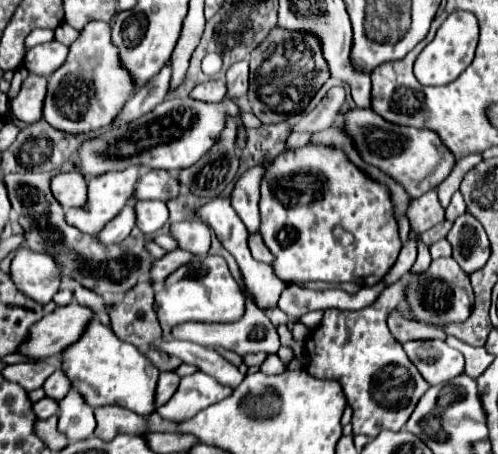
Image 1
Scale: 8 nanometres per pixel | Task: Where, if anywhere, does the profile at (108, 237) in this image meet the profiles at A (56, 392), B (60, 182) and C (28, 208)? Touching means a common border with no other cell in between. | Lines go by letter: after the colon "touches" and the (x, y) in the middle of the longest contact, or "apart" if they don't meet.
A: apart
B: apart
C: touches (109, 245)

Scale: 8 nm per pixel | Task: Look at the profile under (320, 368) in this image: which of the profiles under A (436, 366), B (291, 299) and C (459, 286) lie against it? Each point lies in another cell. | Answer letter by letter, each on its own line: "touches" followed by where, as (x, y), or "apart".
A: touches (414, 366)
B: touches (355, 309)
C: touches (406, 289)

